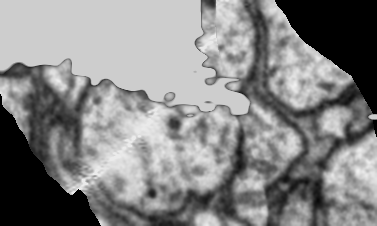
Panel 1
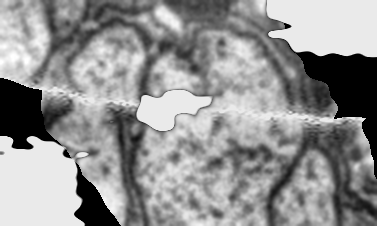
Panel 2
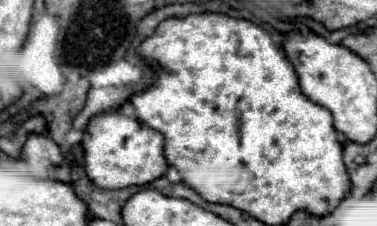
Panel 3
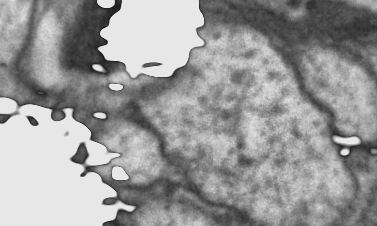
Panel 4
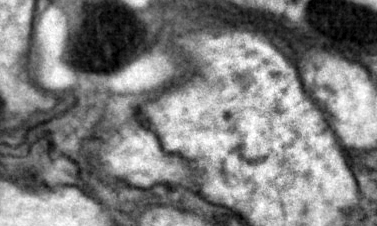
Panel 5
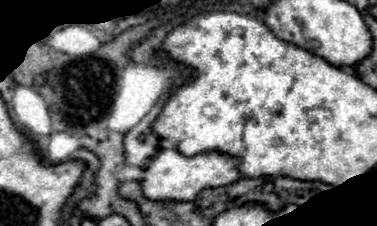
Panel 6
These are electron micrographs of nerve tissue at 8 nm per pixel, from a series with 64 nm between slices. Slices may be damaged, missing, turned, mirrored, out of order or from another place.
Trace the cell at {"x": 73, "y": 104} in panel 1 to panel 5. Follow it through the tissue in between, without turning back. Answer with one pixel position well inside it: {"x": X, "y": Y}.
{"x": 354, "y": 108}

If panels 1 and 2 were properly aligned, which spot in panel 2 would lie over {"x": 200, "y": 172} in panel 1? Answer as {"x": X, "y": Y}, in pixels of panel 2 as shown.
{"x": 176, "y": 65}

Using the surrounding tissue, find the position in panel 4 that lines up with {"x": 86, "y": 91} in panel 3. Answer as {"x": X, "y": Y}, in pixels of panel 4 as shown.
{"x": 86, "y": 91}

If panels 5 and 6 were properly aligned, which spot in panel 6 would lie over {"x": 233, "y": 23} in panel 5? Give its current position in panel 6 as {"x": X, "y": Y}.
{"x": 180, "y": 13}

